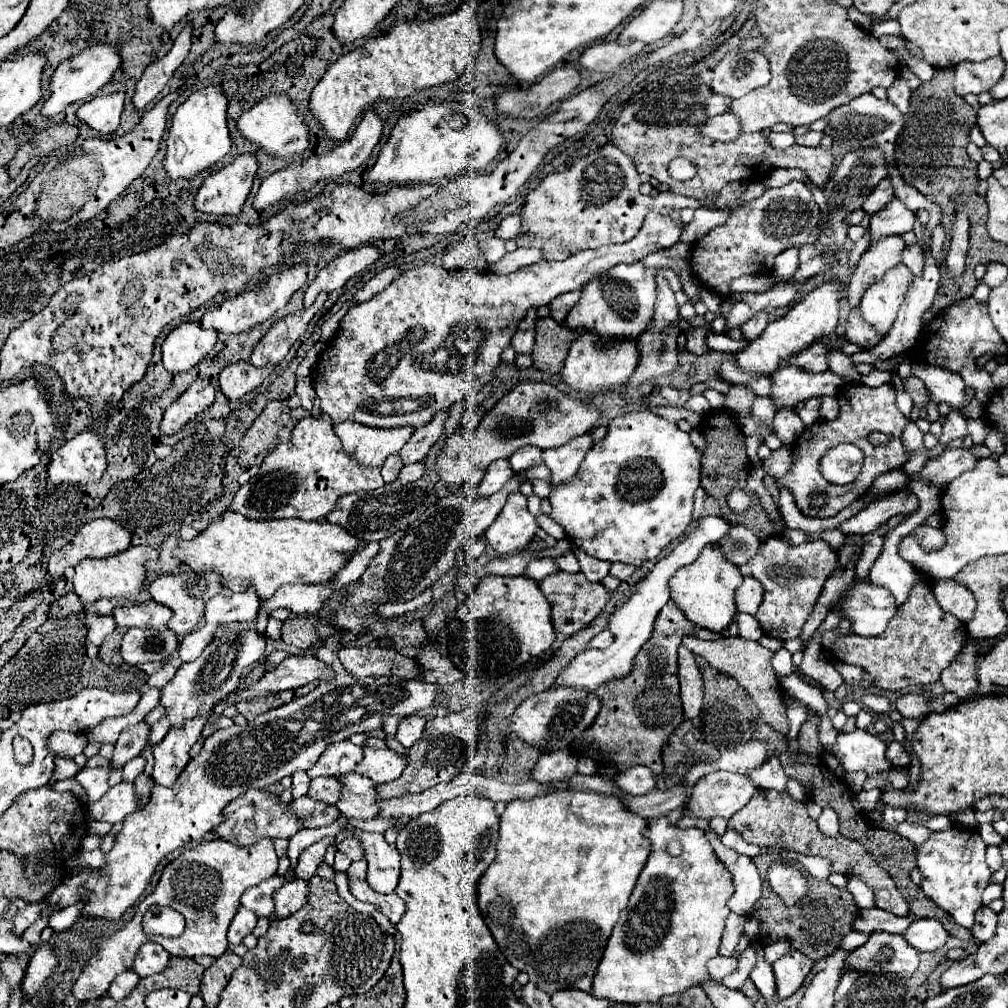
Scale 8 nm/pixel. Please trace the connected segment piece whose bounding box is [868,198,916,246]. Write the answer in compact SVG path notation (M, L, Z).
M894 198L890 206L884 206L870 218L870 246L874 246L874 242L880 242L882 238L902 236L904 232L910 232L914 228L914 220L914 212L908 210L898 198Z

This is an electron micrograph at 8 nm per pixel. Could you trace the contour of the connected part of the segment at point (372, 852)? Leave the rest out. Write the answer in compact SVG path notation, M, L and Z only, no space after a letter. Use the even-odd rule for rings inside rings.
M360 832L358 840L366 848L368 862L368 884L372 890L380 894L390 894L398 886L400 880L400 854L396 846L388 844L382 834Z

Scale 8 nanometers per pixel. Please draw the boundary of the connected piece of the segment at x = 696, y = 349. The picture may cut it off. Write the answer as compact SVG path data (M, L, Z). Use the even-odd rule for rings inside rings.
M682 320L682 328L686 334L686 350L692 354L706 354L710 352L708 344L706 344L706 336L708 336L708 326L700 326L700 328L688 328L686 322Z

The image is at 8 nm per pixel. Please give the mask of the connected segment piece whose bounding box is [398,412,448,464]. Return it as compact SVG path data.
M440 412L434 416L434 420L430 424L426 424L424 428L416 428L414 434L410 436L410 440L398 452L400 460L404 464L420 462L430 452L430 448L438 442L438 438L442 436L442 424L446 418L448 418L448 412Z

